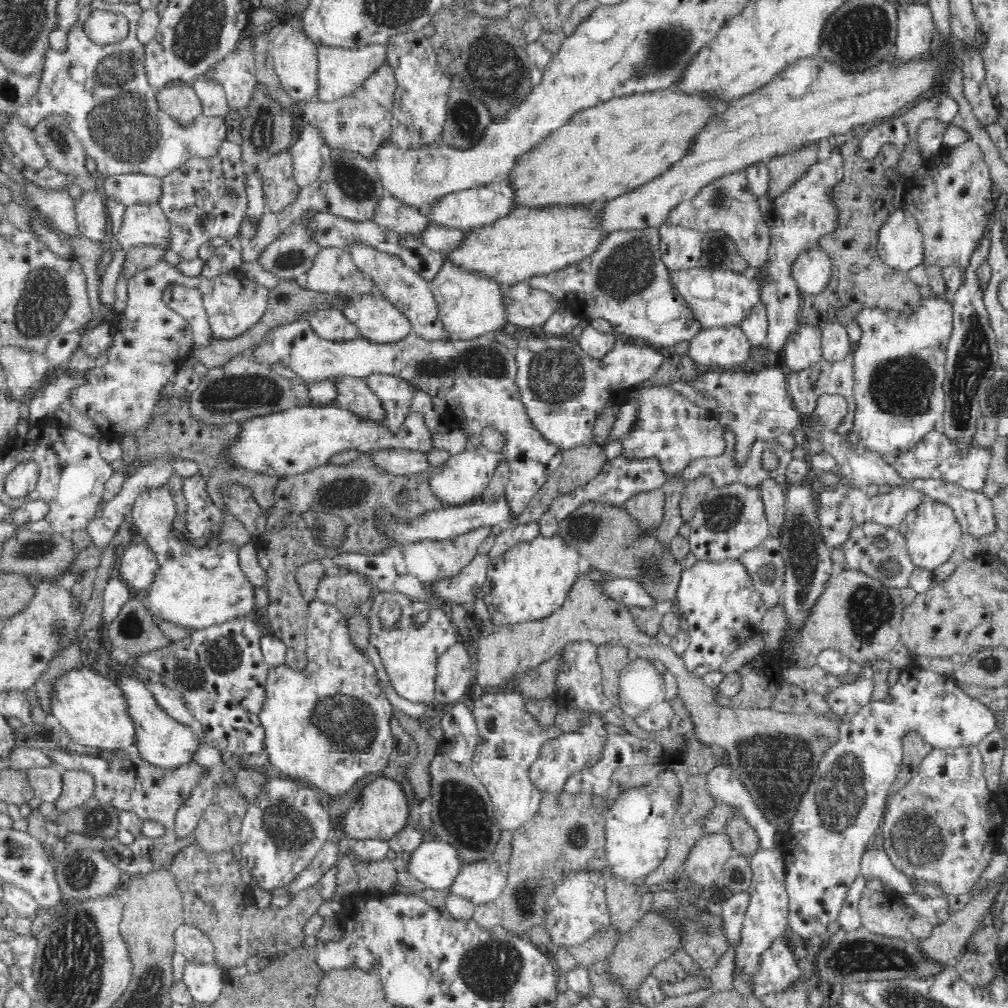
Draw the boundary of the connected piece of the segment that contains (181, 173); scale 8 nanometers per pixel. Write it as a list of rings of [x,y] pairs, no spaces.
[[[226,142],[210,160],[185,163],[177,172],[163,178],[164,191],[159,206],[172,225],[170,248],[179,260],[198,260],[200,248],[210,240],[232,238],[242,224],[247,204],[248,172],[242,163],[239,144]]]

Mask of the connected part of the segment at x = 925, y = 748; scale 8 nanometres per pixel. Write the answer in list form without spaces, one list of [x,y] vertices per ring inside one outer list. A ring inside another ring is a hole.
[[[904,730],[900,744],[902,755],[898,778],[902,778],[902,780],[896,778],[894,784],[902,784],[904,780],[911,779],[916,774],[922,757],[932,748],[916,730]]]

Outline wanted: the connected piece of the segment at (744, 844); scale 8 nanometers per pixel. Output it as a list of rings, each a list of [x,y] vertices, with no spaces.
[[[738,812],[727,818],[722,832],[727,836],[731,850],[735,854],[748,858],[761,847],[757,832]]]

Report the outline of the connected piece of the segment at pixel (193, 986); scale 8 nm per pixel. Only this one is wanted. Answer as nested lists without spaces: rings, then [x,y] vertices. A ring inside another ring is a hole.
[[[188,962],[183,974],[183,980],[188,985],[195,1004],[213,1004],[220,996],[226,978],[226,969],[214,962]]]

